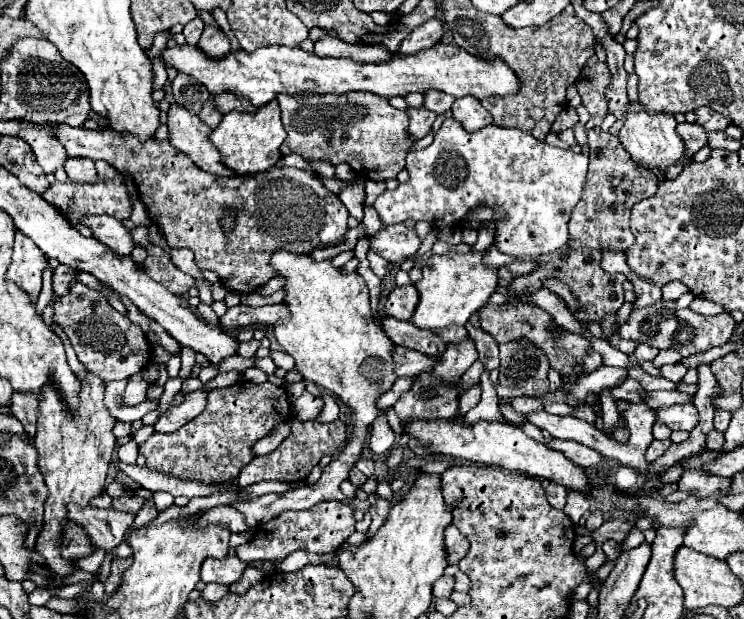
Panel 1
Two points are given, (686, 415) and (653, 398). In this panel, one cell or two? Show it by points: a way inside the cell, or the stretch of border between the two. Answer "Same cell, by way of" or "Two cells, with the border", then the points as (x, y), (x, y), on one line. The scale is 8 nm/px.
Two cells, with the border (653, 409), (660, 406), (669, 406), (677, 403), (693, 403)

